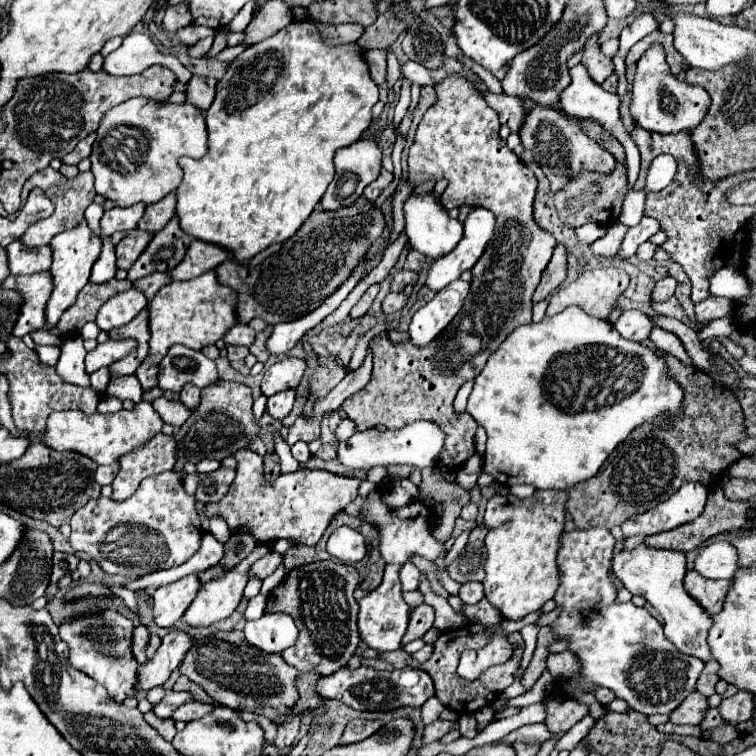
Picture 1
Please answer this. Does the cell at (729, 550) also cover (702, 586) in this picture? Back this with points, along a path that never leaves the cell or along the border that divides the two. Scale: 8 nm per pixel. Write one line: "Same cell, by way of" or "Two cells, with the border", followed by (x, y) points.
Two cells, with the border (694, 568), (698, 570), (698, 573), (701, 573), (702, 575), (705, 575), (706, 577), (712, 579), (733, 580)

